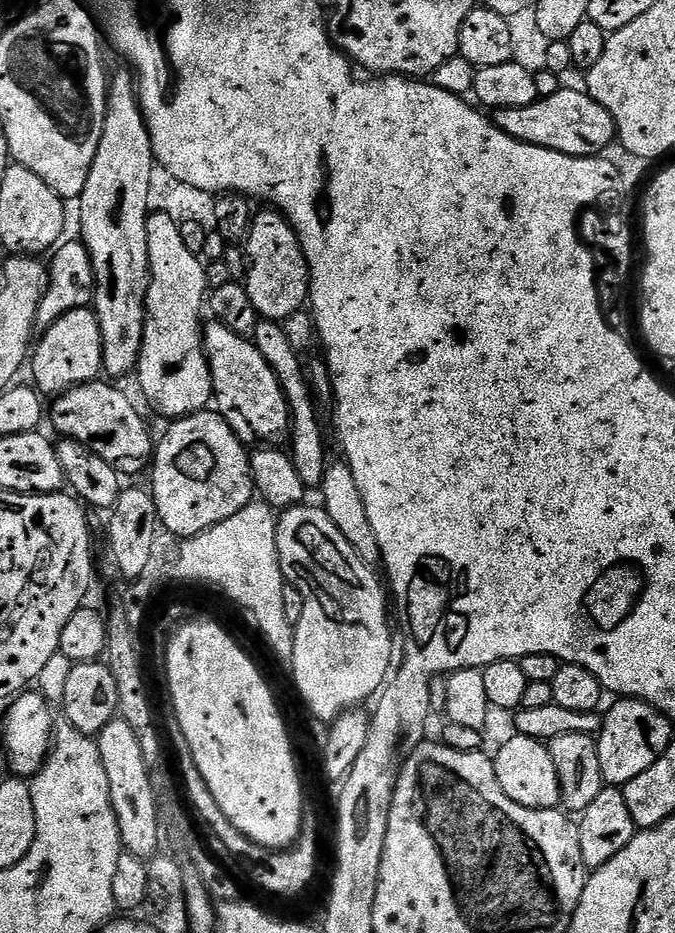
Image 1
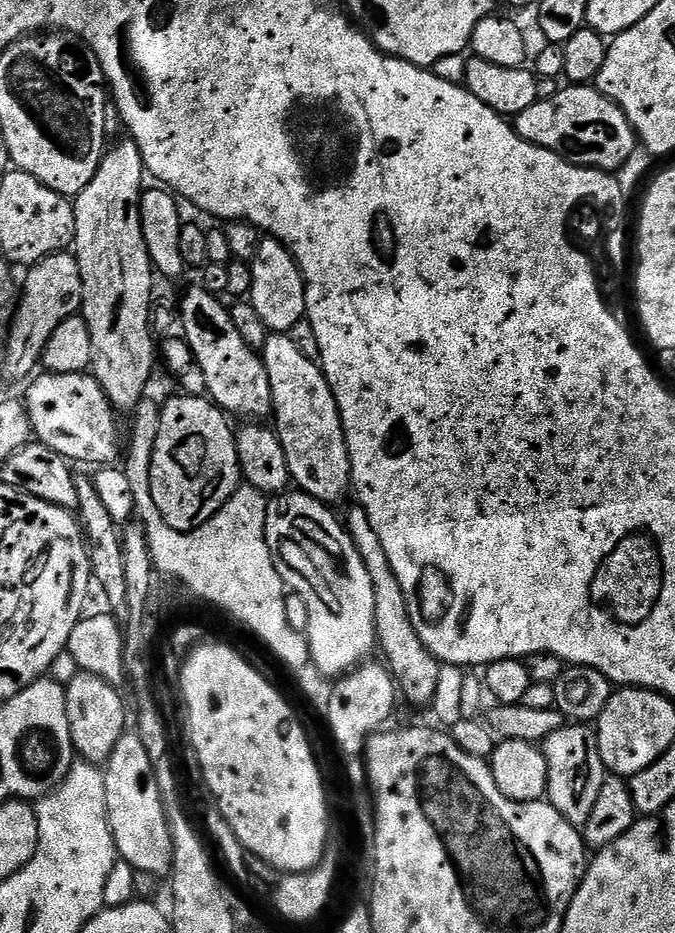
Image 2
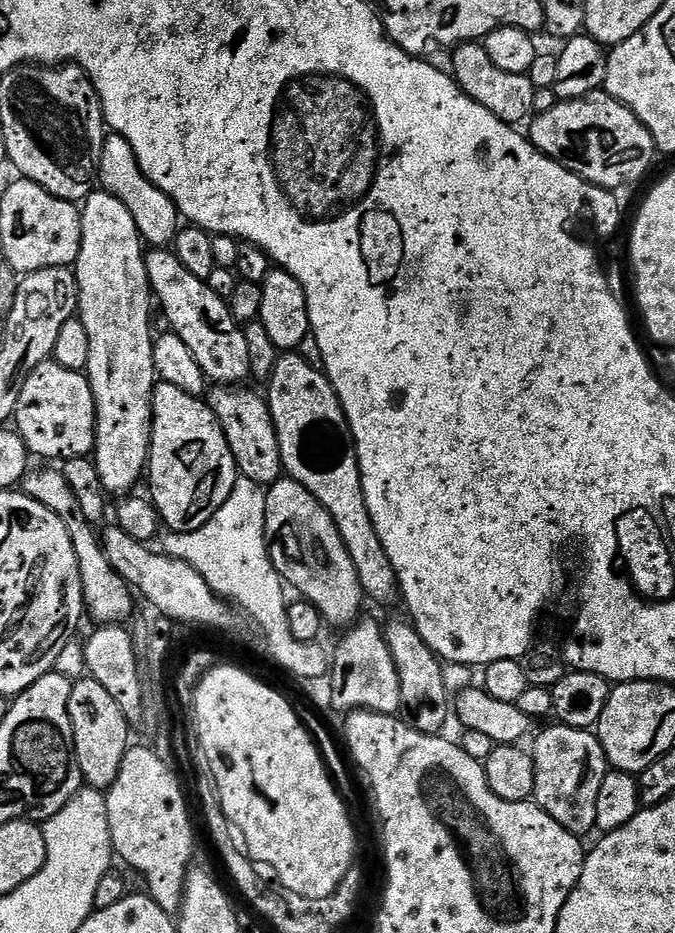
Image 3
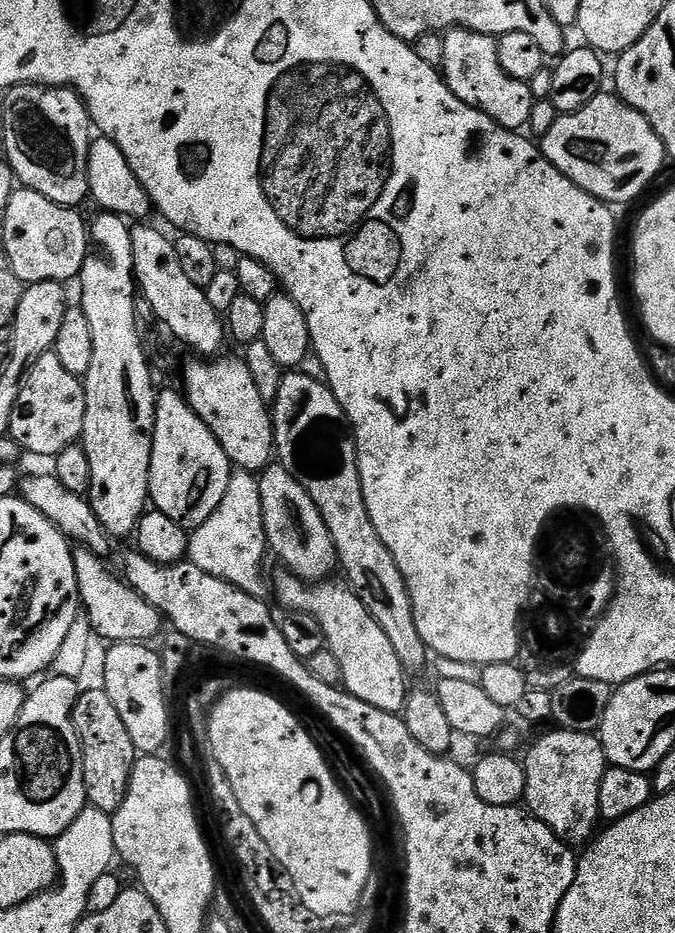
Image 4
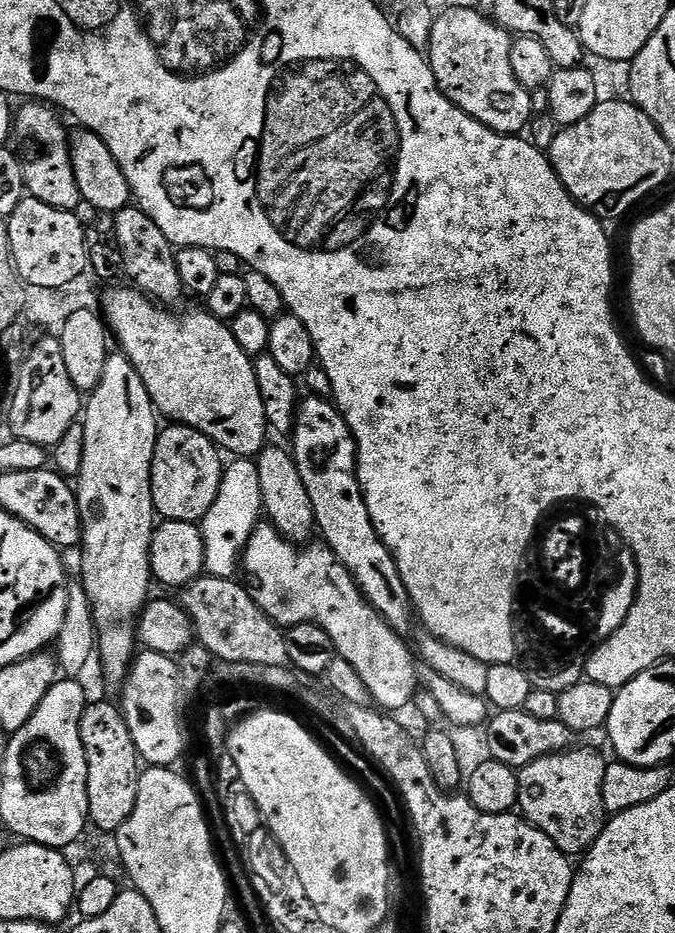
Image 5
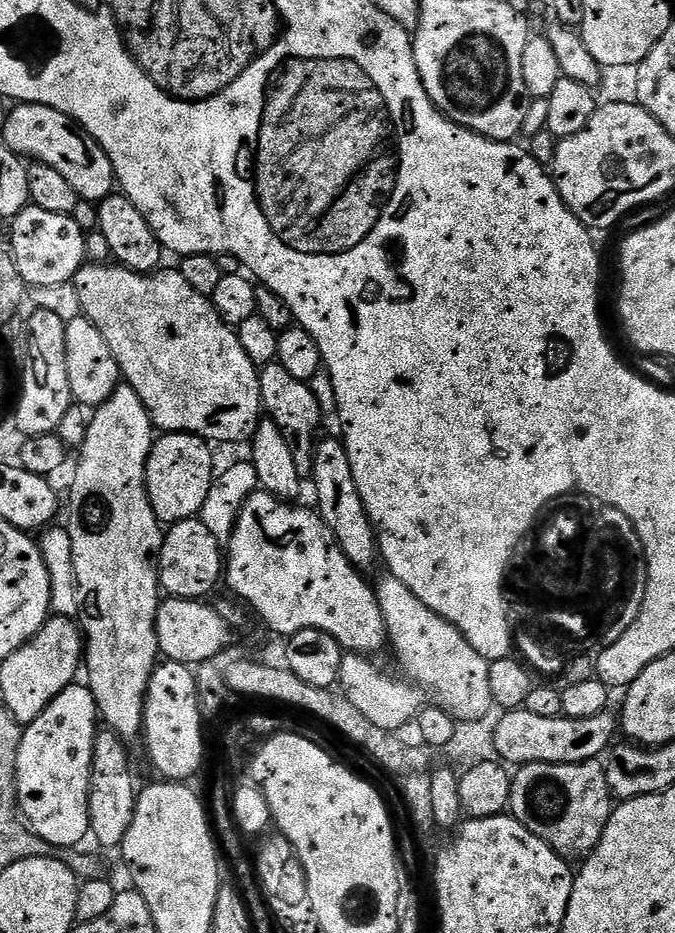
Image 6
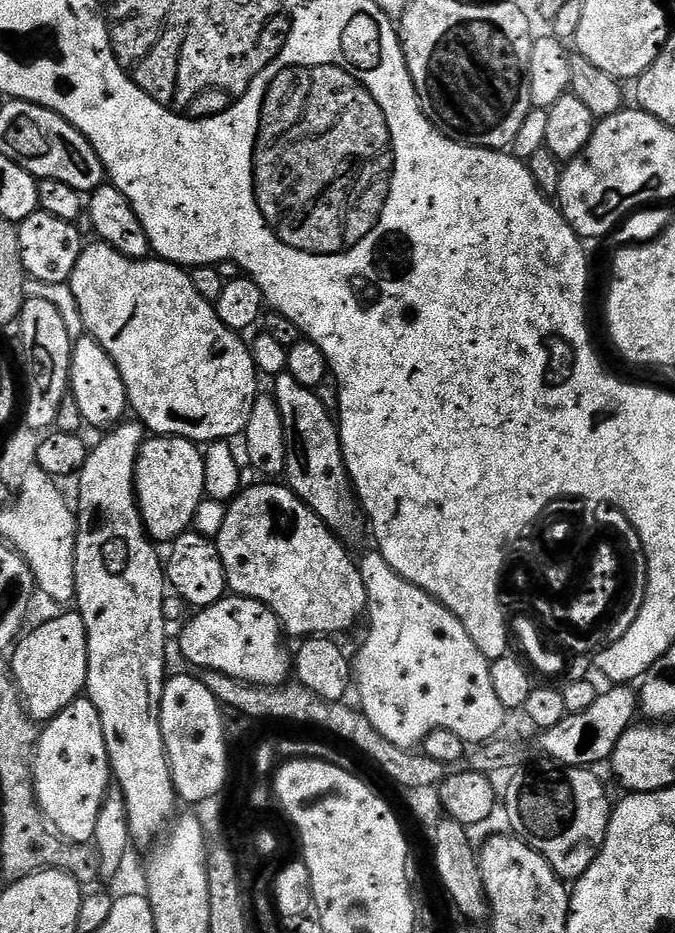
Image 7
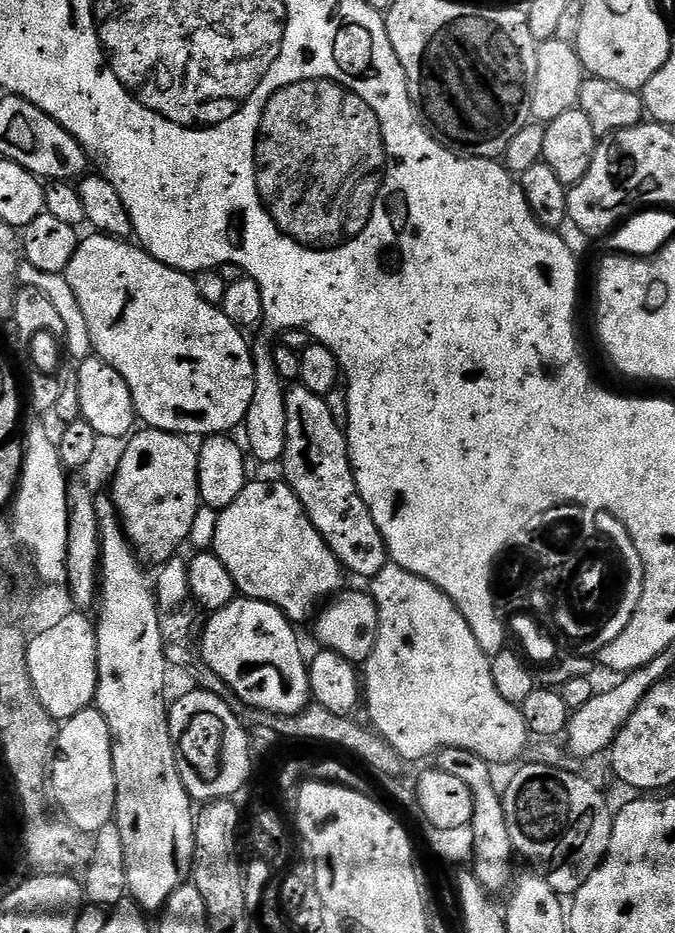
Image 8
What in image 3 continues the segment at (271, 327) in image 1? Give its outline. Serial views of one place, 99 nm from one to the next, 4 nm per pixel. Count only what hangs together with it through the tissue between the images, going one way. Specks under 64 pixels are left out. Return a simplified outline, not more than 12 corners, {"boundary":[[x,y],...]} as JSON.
{"boundary":[[284,354],[266,388],[283,471],[330,514],[365,597],[397,599],[334,386]]}

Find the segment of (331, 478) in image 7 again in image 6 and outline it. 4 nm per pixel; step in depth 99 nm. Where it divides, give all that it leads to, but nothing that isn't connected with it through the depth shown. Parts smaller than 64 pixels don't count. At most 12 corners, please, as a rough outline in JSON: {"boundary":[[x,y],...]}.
{"boundary":[[281,364],[259,369],[260,402],[301,478],[322,425],[311,383]]}

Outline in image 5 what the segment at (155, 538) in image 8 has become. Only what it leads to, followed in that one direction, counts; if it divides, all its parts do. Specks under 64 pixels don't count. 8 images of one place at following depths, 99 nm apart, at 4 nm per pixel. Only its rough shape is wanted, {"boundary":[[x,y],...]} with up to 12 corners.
{"boundary":[[173,423],[152,463],[157,517],[195,524],[214,506],[221,449]]}

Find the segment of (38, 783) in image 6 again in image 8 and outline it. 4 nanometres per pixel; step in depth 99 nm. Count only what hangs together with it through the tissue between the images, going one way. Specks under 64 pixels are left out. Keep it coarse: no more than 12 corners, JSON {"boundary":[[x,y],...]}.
{"boundary":[[97,708],[59,725],[50,792],[69,825],[113,823],[112,735]]}

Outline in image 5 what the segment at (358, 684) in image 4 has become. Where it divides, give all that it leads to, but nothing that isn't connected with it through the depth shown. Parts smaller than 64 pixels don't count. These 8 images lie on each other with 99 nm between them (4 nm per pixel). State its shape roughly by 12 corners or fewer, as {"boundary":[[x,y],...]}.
{"boundary":[[271,522],[242,557],[281,629],[316,624],[381,709],[421,687],[405,637],[323,542]]}

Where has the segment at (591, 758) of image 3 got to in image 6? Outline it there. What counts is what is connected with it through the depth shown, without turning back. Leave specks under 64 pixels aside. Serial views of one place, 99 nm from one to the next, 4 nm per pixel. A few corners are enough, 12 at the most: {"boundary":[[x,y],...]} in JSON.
{"boundary":[[599,759],[525,764],[511,815],[569,862],[614,797]]}

